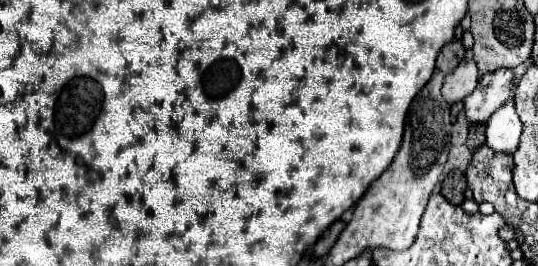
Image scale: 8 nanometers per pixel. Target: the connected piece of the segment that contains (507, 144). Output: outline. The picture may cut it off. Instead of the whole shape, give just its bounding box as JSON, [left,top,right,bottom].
[486,102,522,152]

